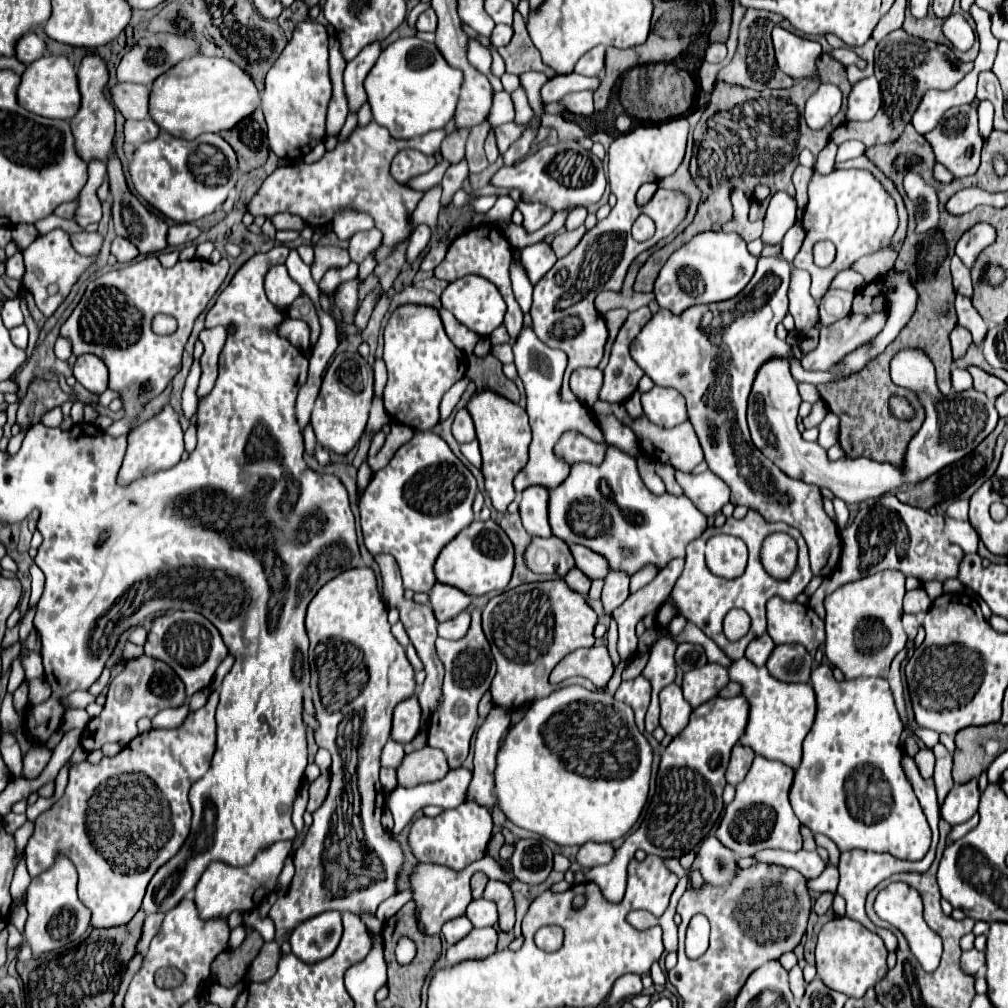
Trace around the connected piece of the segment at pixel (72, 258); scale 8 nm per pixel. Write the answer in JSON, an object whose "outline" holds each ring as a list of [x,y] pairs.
{"outline":[[[51,230],[49,234],[43,234],[41,238],[37,238],[37,242],[33,242],[33,246],[29,246],[23,252],[25,258],[25,274],[21,278],[21,284],[27,292],[31,292],[31,296],[37,302],[37,308],[49,318],[53,316],[53,312],[63,304],[63,300],[69,296],[71,288],[75,286],[75,282],[81,278],[81,274],[85,274],[97,260],[97,256],[81,256],[75,252],[71,238],[67,232],[63,230]]]}

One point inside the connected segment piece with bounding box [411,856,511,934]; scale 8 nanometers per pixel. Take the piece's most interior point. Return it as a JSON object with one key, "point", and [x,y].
{"point":[440,894]}

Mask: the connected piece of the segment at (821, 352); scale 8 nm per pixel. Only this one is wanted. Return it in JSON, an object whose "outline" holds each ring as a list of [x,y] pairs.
{"outline":[[[889,308],[873,312],[871,316],[851,314],[827,328],[821,328],[819,346],[801,360],[801,366],[805,370],[833,368],[843,356],[847,356],[861,344],[873,340],[883,330],[887,318]]]}

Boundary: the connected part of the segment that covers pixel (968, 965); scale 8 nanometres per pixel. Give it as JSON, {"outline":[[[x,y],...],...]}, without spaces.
{"outline":[[[973,948],[973,950],[969,950],[969,952],[963,952],[961,962],[963,962],[963,968],[965,968],[969,974],[977,974],[977,972],[985,966],[985,954]]]}

